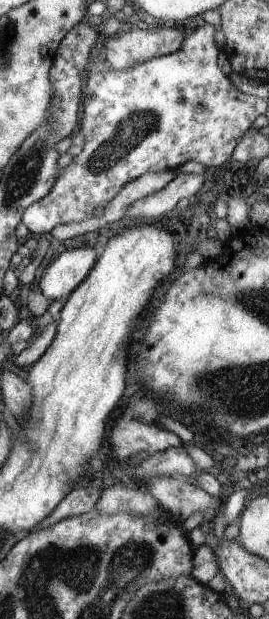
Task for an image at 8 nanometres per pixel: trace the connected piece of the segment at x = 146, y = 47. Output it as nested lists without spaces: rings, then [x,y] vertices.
[[[133,25],[133,31],[108,36],[104,42],[107,62],[114,70],[126,70],[147,60],[166,56],[178,51],[186,37],[180,29],[168,27],[163,31],[139,29]]]

